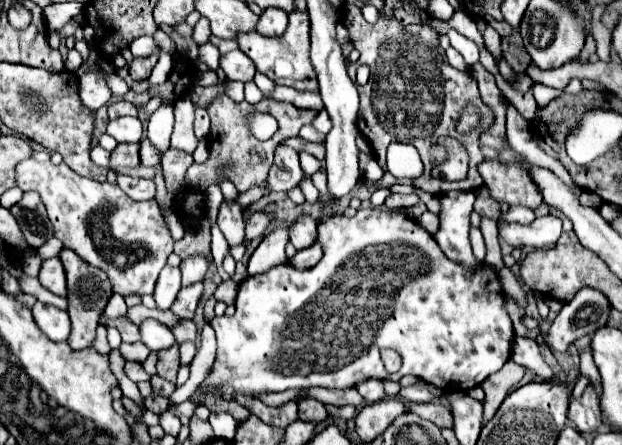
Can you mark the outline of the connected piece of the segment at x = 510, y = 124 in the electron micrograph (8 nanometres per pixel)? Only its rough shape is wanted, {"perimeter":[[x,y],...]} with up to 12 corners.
{"perimeter":[[502,96],[509,145],[552,170],[576,196],[580,188],[556,158],[538,148],[528,120]]}

